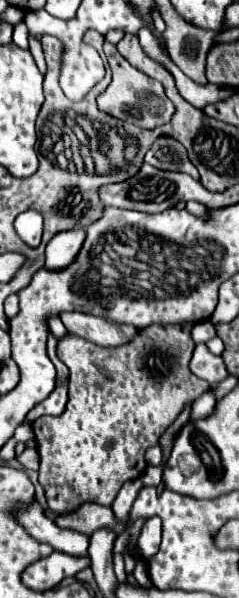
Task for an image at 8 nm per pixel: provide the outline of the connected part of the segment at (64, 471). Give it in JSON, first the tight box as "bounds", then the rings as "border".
{"bounds":[33,322,211,515],"border":[[[185,322],[166,327],[152,324],[143,331],[137,331],[131,343],[111,349],[95,347],[87,339],[79,339],[71,333],[59,339],[57,357],[71,371],[69,403],[61,415],[43,415],[33,423],[41,459],[38,480],[45,489],[47,503],[53,513],[65,515],[67,511],[75,511],[79,503],[87,501],[111,505],[121,485],[139,478],[143,473],[145,451],[159,443],[161,433],[177,419],[177,415],[183,411],[183,405],[195,401],[203,391],[211,388],[207,381],[193,375],[187,367],[196,346],[189,335],[192,327],[188,326],[194,326],[194,323]]]}

